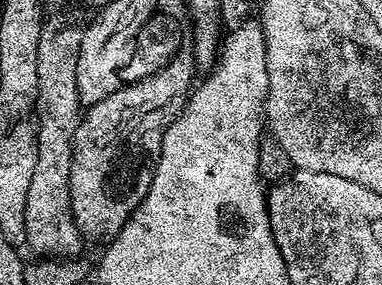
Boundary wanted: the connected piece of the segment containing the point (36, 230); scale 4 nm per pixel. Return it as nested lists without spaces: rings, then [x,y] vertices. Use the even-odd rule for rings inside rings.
[[[50,19],[43,23],[36,54],[38,149],[36,167],[32,169],[32,183],[28,185],[28,203],[24,205],[25,247],[31,248],[35,252],[33,255],[38,258],[65,260],[83,255],[84,237],[70,213],[72,150],[80,113],[84,108],[78,101],[76,90],[76,58],[80,58],[81,41],[82,28],[79,25]]]

